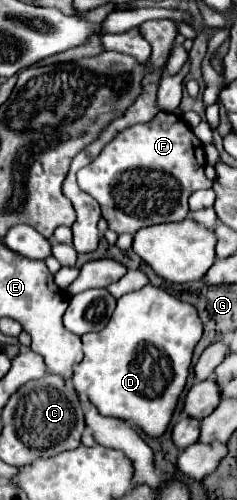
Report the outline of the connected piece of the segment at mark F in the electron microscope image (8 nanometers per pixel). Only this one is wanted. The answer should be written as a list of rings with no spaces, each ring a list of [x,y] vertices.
[[[160,111],[152,121],[134,125],[112,143],[82,171],[78,185],[102,207],[102,217],[112,231],[136,233],[142,227],[184,221],[188,217],[188,197],[198,189],[210,189],[212,181],[204,175],[204,147],[180,115]]]

